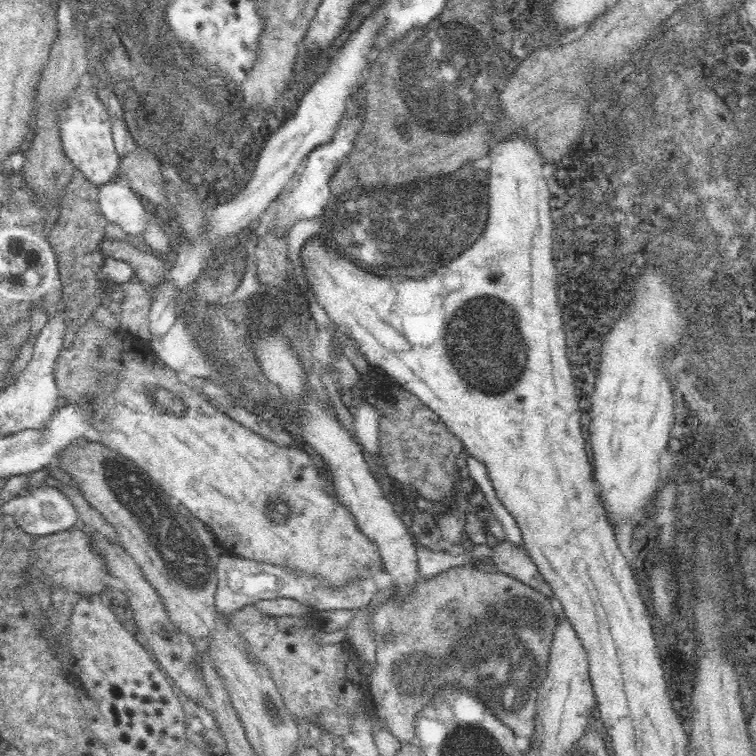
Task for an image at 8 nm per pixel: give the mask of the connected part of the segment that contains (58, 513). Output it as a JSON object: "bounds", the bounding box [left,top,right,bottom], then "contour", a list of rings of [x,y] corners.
{"bounds":[1,484,80,537],"contour":[[[45,484],[38,488],[32,488],[27,493],[12,497],[3,502],[1,507],[4,514],[12,515],[14,522],[33,537],[50,537],[58,531],[70,530],[80,524],[79,514],[74,509],[70,498],[64,495],[60,489]]]}

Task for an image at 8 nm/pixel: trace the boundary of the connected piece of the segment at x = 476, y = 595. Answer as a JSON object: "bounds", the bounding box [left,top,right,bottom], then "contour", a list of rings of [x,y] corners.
{"bounds":[369,564,559,751],"contour":[[[475,564],[459,565],[450,567],[446,571],[437,574],[431,579],[418,580],[414,588],[405,599],[391,598],[384,603],[380,603],[372,612],[372,633],[374,633],[374,644],[376,645],[376,663],[369,676],[369,688],[373,697],[372,706],[376,711],[380,723],[385,726],[402,744],[406,747],[414,747],[416,743],[414,718],[422,710],[422,706],[432,698],[437,689],[445,685],[460,685],[472,691],[504,724],[508,725],[515,734],[515,745],[518,750],[523,751],[525,744],[529,744],[535,735],[535,714],[538,692],[544,678],[546,678],[547,664],[550,660],[550,648],[554,642],[554,632],[558,626],[559,618],[554,613],[550,599],[542,593],[534,590],[531,586],[521,580],[515,579],[504,572],[489,570],[487,573],[477,569]]]}

